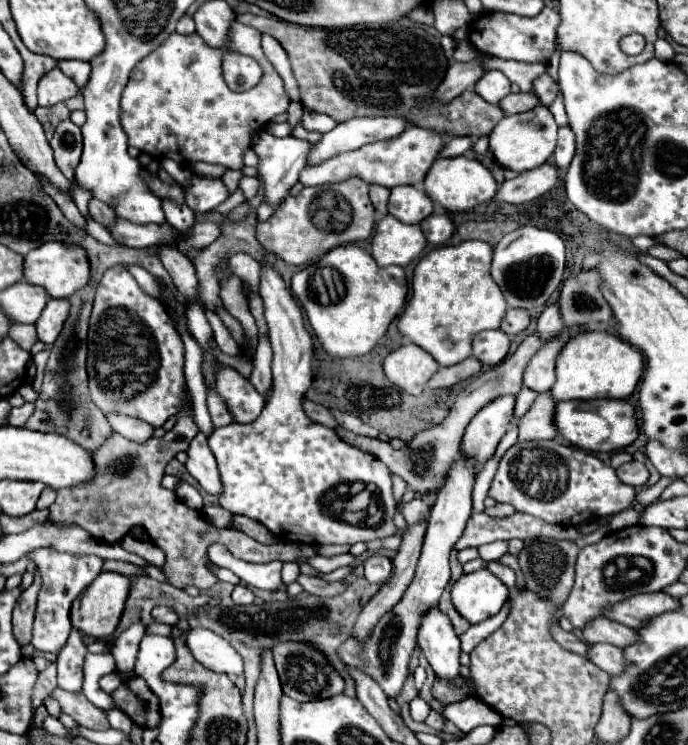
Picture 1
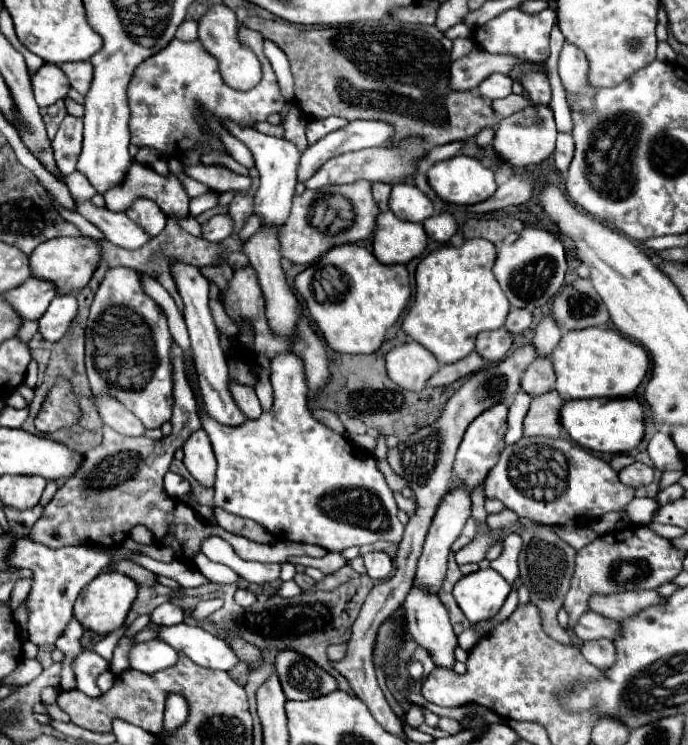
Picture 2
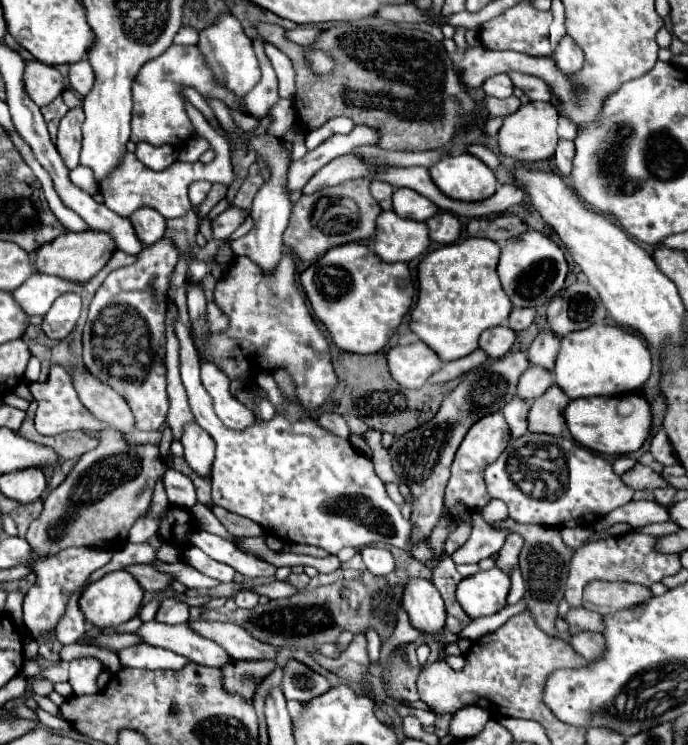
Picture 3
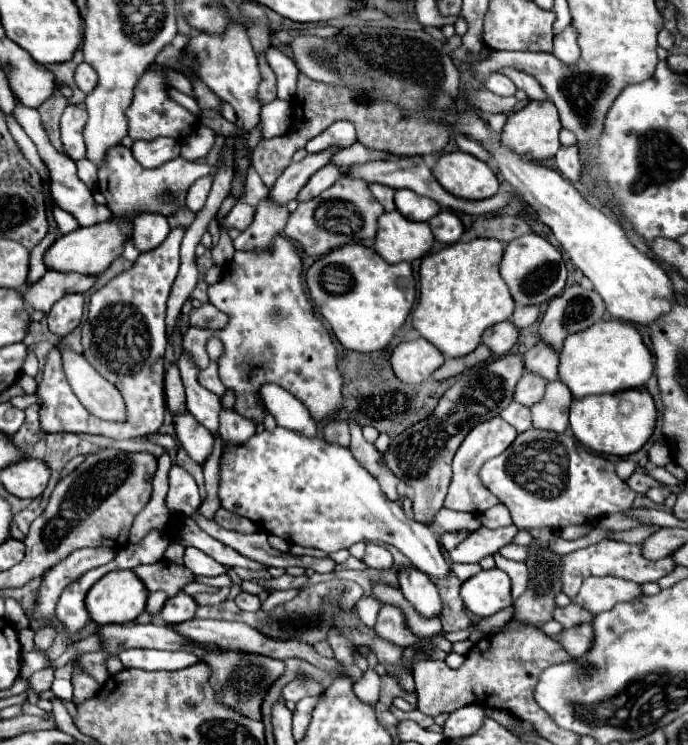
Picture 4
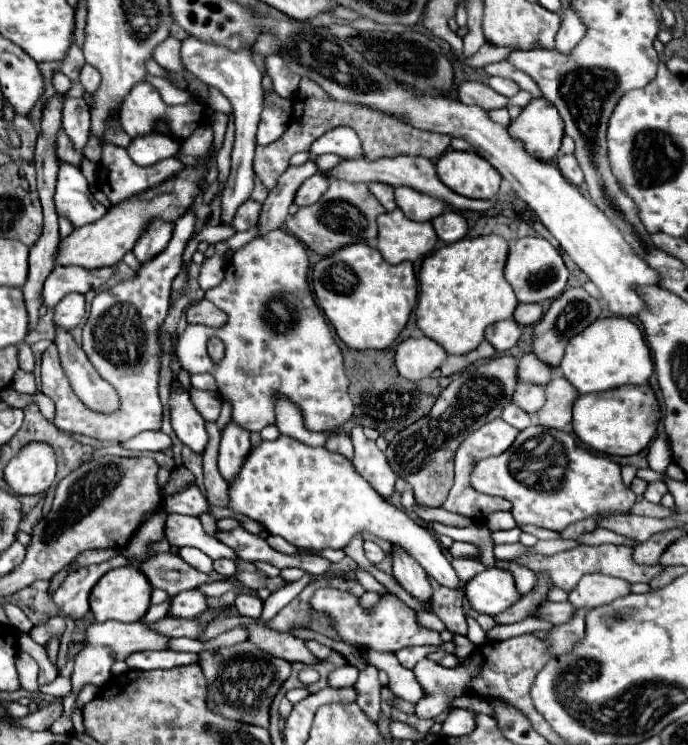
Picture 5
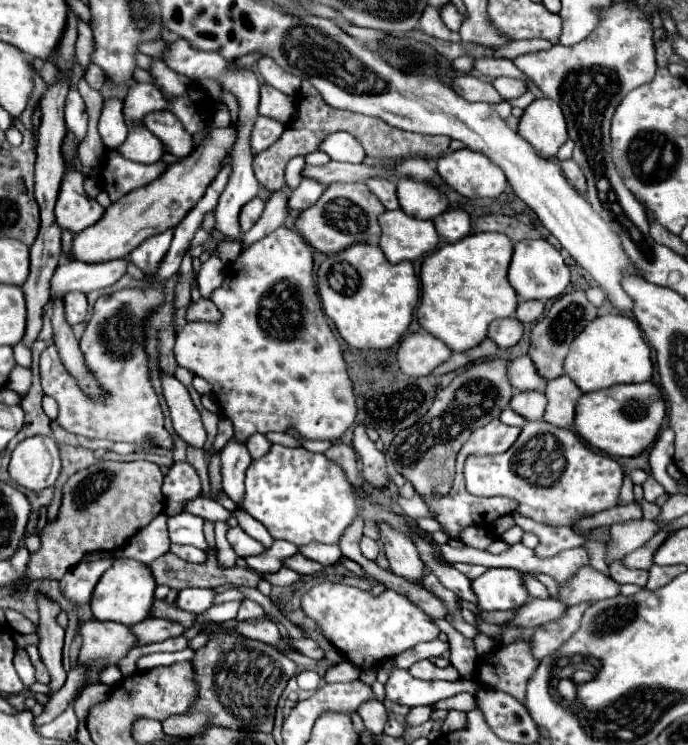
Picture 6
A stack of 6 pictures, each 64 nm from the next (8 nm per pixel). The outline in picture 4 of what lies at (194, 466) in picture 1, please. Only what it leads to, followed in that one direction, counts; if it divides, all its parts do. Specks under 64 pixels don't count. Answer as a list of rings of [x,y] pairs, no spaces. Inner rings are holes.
[[[188,410],[174,416],[174,430],[180,444],[198,464],[202,464],[210,456],[214,436]]]

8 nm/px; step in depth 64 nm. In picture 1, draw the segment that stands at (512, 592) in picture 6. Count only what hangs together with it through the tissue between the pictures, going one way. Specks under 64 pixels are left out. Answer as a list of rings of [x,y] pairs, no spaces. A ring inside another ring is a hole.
[[[488,568],[462,574],[460,580],[456,580],[452,586],[452,602],[470,624],[478,624],[494,616],[506,600],[506,584]]]

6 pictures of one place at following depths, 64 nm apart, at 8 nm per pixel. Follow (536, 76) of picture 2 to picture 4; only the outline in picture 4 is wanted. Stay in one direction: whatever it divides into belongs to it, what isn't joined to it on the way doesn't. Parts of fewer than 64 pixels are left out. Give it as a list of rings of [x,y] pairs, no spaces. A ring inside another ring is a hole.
[[[500,68],[500,74],[508,76],[516,84],[516,88],[520,88],[520,90],[524,90],[528,94],[530,100],[546,100],[548,98],[544,94],[542,86],[538,84],[538,80],[534,80],[526,72],[520,72],[520,70],[514,70],[514,68]]]

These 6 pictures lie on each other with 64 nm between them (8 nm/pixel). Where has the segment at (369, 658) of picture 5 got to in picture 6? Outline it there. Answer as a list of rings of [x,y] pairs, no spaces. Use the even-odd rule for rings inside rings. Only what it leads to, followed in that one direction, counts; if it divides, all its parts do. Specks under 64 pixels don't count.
[[[394,659],[384,660],[378,668],[386,668],[392,672],[384,686],[384,698],[396,704],[404,704],[408,708],[434,704],[442,698],[450,698],[460,692],[470,692],[470,694],[478,692],[478,686],[474,684],[474,680],[456,680],[456,682],[416,680],[414,676],[410,676],[408,670],[398,670]]]

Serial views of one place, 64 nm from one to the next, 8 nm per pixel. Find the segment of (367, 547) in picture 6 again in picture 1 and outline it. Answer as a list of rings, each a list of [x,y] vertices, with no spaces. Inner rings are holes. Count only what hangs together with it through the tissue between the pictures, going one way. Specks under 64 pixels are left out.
[[[372,554],[364,560],[366,580],[372,584],[384,584],[392,576],[392,560],[382,554]]]

